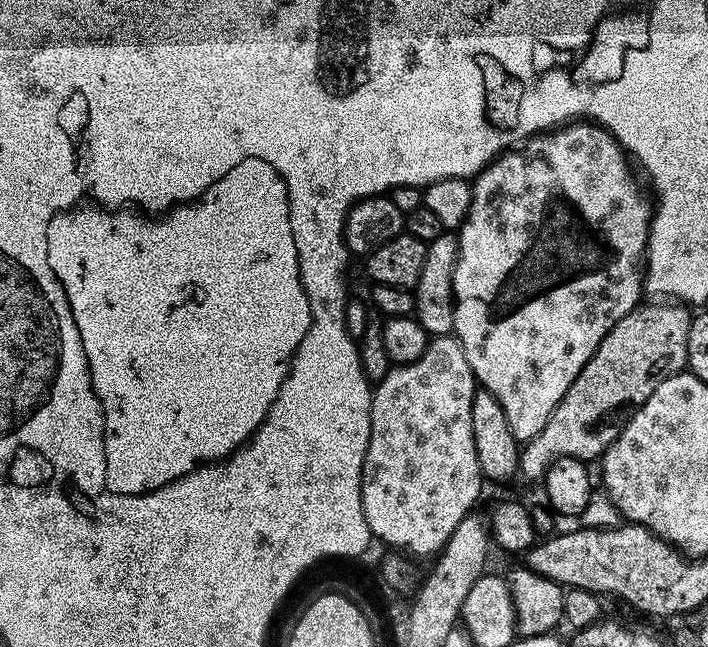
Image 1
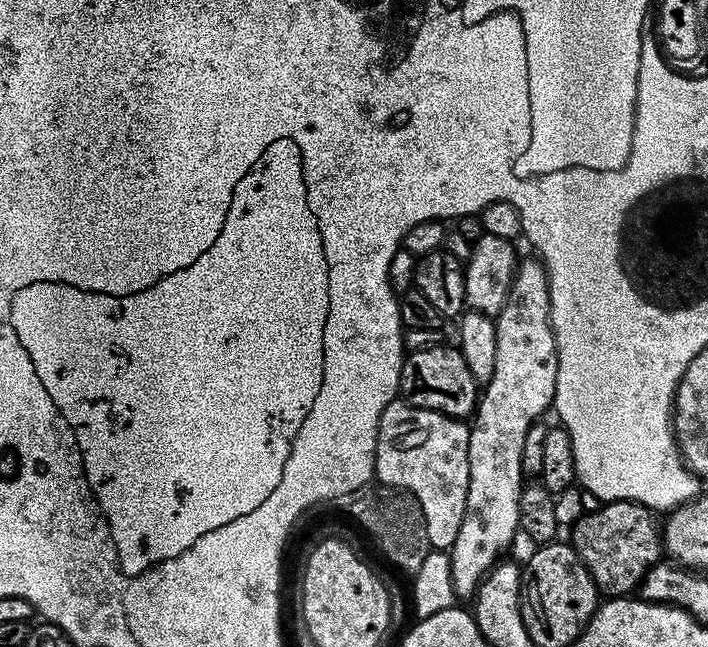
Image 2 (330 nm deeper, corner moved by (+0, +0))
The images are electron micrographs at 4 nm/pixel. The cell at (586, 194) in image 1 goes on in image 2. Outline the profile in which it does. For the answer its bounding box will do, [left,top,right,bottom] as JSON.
[450,258,558,597]

